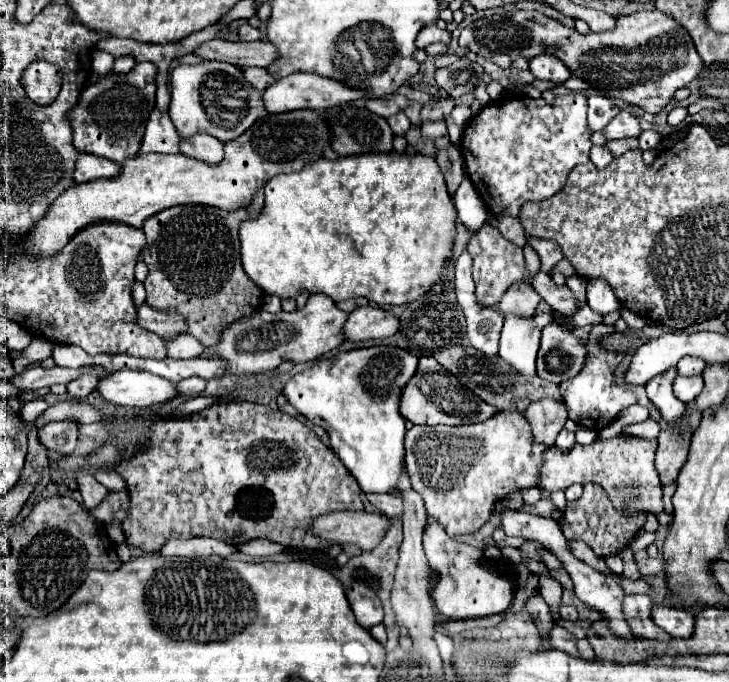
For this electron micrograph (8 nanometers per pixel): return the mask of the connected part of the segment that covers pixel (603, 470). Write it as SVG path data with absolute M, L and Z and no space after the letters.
M615 436L611 440L595 440L587 446L575 444L571 450L549 448L545 452L545 468L541 468L539 488L547 492L569 488L571 484L593 482L599 484L615 510L631 510L631 512L651 512L659 508L659 524L669 526L673 522L673 514L663 508L663 490L659 474L653 466L655 462L657 440L643 440L635 436Z

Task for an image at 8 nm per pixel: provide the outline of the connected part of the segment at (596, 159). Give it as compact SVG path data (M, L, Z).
M593 146L591 148L591 162L595 166L607 166L613 160L613 154L609 152L607 146Z

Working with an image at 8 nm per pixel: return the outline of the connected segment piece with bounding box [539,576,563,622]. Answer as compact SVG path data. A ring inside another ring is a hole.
M539 576L539 578L541 578L541 596L543 596L543 600L547 602L547 606L551 610L553 622L557 622L559 620L559 606L561 606L563 588L555 578L547 578L547 576Z

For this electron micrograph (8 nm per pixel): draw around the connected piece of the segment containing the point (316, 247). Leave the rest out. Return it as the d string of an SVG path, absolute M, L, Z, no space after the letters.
M383 152L383 154L355 154L355 156L339 156L335 160L325 160L319 158L313 164L307 164L301 172L289 172L285 176L273 176L265 184L265 208L263 214L247 220L241 224L241 260L245 266L247 276L263 288L267 294L275 294L279 298L289 298L281 300L281 306L285 312L295 310L295 296L299 294L301 288L307 288L311 294L323 292L331 296L335 302L345 300L351 296L365 296L367 300L379 304L379 306L391 306L391 304L407 304L413 300L419 300L425 296L431 286L435 286L445 274L447 274L447 264L453 256L453 244L455 244L455 224L457 224L457 210L453 206L453 200L447 192L443 174L435 162L433 156L425 154L407 154L407 152Z

